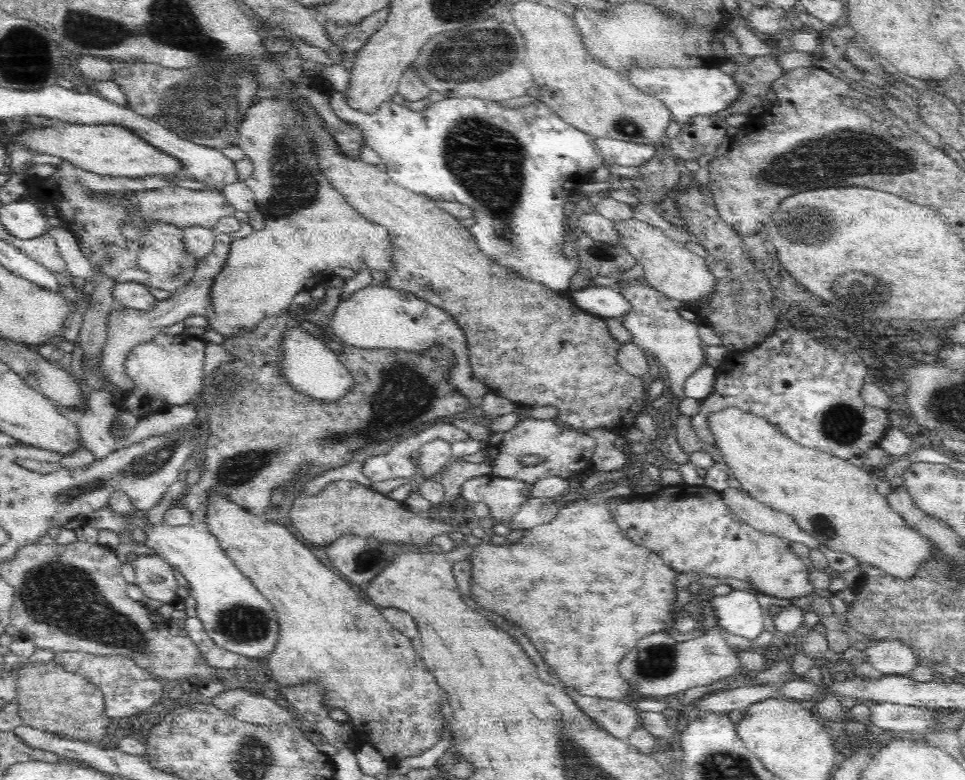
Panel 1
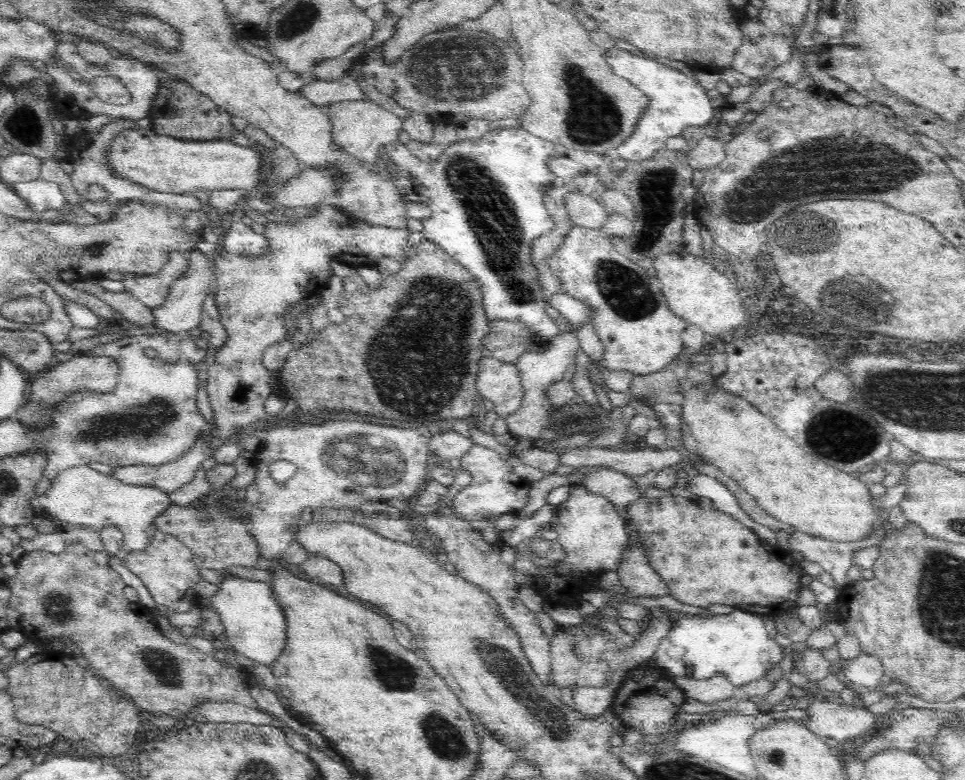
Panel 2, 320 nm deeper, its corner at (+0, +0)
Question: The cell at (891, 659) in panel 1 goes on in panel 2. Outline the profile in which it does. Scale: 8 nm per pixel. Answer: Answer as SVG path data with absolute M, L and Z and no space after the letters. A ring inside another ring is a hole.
M861 653L853 659L847 659L841 663L842 674L847 680L870 690L881 684L884 667L881 660L871 654Z

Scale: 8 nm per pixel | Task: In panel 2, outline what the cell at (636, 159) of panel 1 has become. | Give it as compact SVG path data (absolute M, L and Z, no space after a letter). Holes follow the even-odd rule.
M617 46L604 50L606 62L612 66L614 74L624 77L637 86L648 98L648 106L643 110L634 133L620 146L617 146L618 156L627 161L650 159L651 156L665 146L670 137L679 136L688 126L704 126L712 120L712 92L704 89L696 79L692 79L677 69L662 66L650 57L644 58Z

